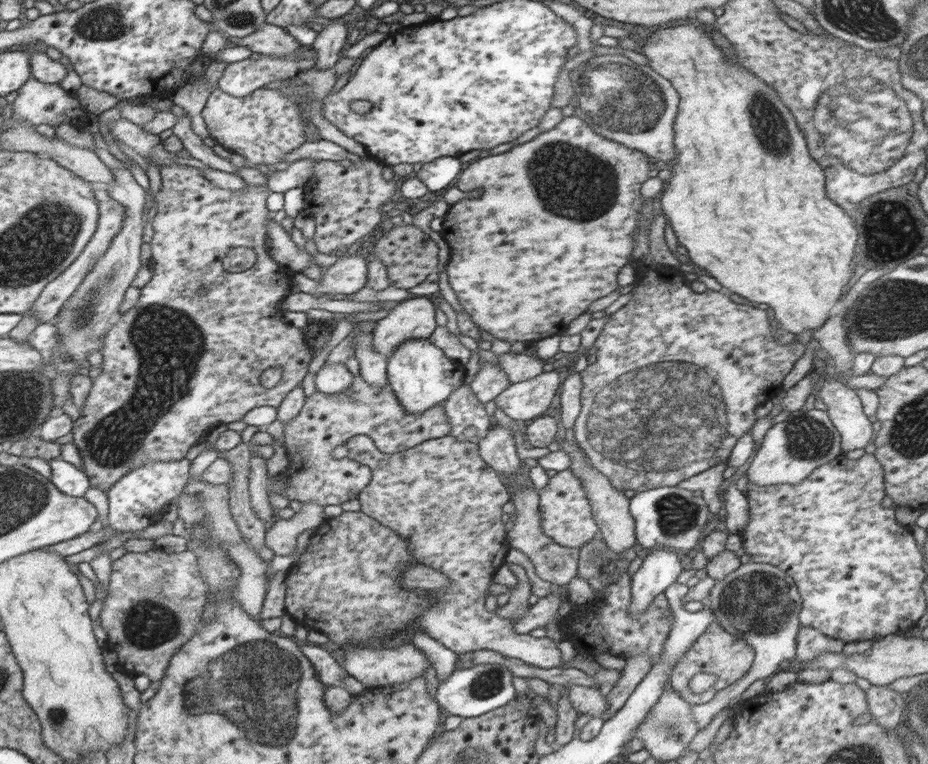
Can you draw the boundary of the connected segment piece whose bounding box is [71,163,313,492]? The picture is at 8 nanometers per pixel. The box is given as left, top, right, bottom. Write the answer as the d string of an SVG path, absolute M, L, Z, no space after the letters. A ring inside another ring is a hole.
M173 164L172 166L161 167L162 188L156 194L155 203L158 204L158 212L154 216L153 229L156 238L152 252L154 256L150 261L150 268L154 272L151 280L141 288L141 295L138 302L128 311L121 315L118 321L108 330L105 335L103 347L100 352L103 356L103 363L100 366L101 373L96 378L92 378L91 392L88 393L87 401L83 406L80 417L73 422L73 443L78 447L82 455L82 470L89 476L91 487L99 488L106 492L117 480L128 474L130 470L140 466L142 463L160 459L164 462L180 460L186 456L190 446L194 446L200 436L204 436L204 430L212 424L236 422L243 420L248 412L260 406L274 407L275 409L284 402L284 397L293 387L302 382L308 372L313 355L311 346L303 339L302 330L284 322L284 312L280 310L280 304L285 298L280 294L281 284L288 284L291 275L288 269L284 269L269 254L265 248L267 226L265 222L272 217L272 213L266 208L266 199L271 194L268 186L245 186L241 192L230 192L222 190L212 182L202 176L201 170L187 165ZM237 246L252 248L257 254L257 261L250 269L239 273L232 273L228 266L224 266L224 258L232 254ZM209 286L203 295L199 295L201 288ZM272 367L280 367L283 370L283 378L275 388L268 389L261 385L261 374Z

